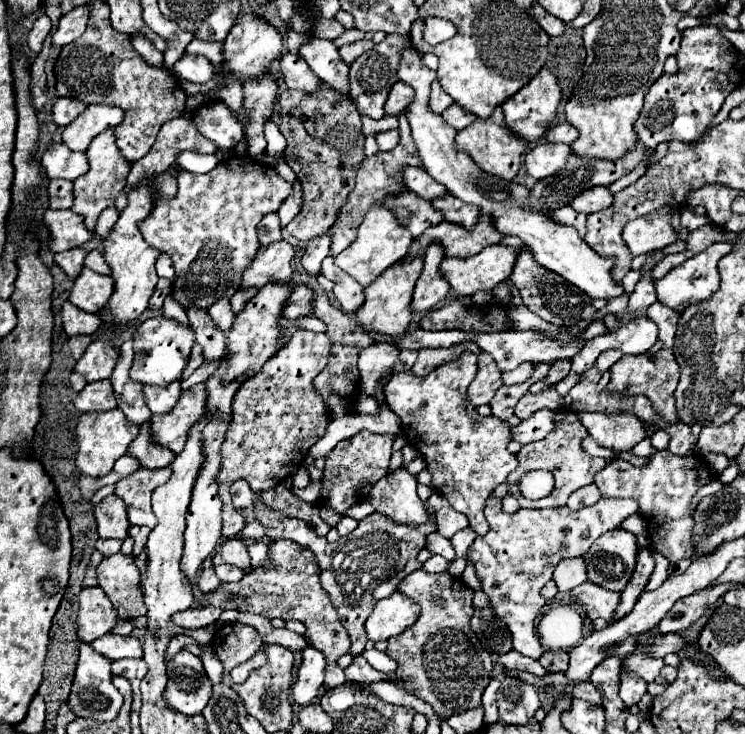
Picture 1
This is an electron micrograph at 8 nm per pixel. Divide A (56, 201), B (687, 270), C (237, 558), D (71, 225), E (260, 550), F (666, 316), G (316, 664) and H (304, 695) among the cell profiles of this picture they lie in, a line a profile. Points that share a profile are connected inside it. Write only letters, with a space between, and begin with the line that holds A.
A
B
C
D
E
F
G H

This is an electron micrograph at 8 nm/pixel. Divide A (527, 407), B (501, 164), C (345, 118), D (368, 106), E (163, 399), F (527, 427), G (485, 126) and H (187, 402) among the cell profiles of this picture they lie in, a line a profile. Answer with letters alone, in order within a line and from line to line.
A
B G
C
D
E
F
H

